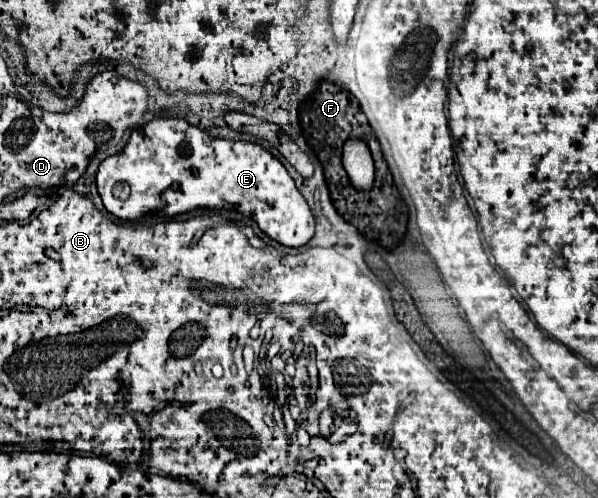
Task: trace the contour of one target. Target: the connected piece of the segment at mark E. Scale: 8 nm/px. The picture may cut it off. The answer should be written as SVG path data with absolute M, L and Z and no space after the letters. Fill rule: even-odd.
M153 119L135 129L127 147L117 155L107 157L99 165L97 189L105 209L117 219L125 221L137 221L147 213L175 217L193 209L235 209L237 213L251 217L265 235L287 247L301 247L315 233L315 219L307 201L295 187L295 181L289 177L287 169L269 151L255 143L213 139L183 119ZM117 181L127 181L131 185L131 195L127 201L117 201L113 197L111 187Z

